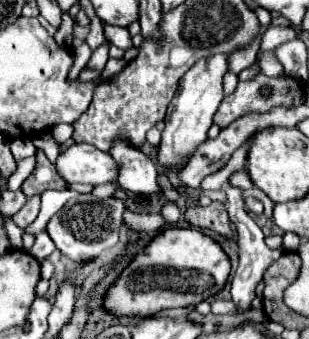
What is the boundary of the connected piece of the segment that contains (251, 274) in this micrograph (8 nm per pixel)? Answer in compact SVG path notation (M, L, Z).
M224 184L224 192L226 192L226 210L228 210L228 216L230 220L236 224L236 230L238 230L238 248L240 248L240 266L236 270L236 276L232 280L232 302L236 304L238 308L238 314L242 312L248 312L250 310L250 304L256 296L256 284L262 280L262 274L264 270L274 262L278 260L282 254L284 254L284 248L280 250L270 250L266 244L264 244L264 234L262 230L258 228L258 224L252 222L250 214L246 212L244 208L244 198L242 198L242 188L236 188L232 184Z

